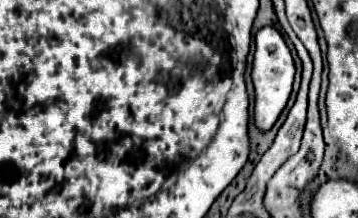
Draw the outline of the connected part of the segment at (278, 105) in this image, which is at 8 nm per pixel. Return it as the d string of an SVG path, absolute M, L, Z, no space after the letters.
M275 27L259 29L255 35L255 55L253 55L251 77L255 85L255 123L263 131L271 129L277 117L281 115L281 111L285 109L293 87L293 75L295 75L295 65L283 35Z

